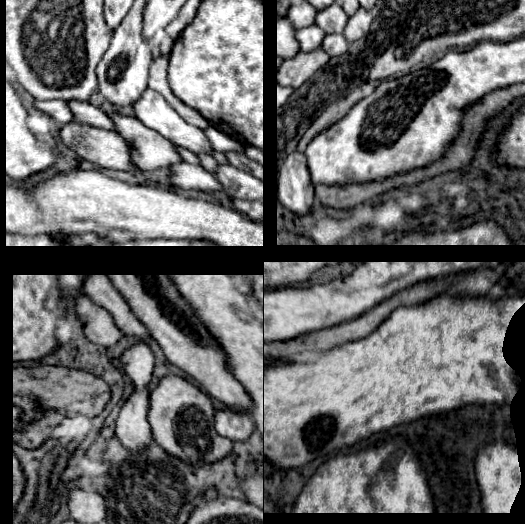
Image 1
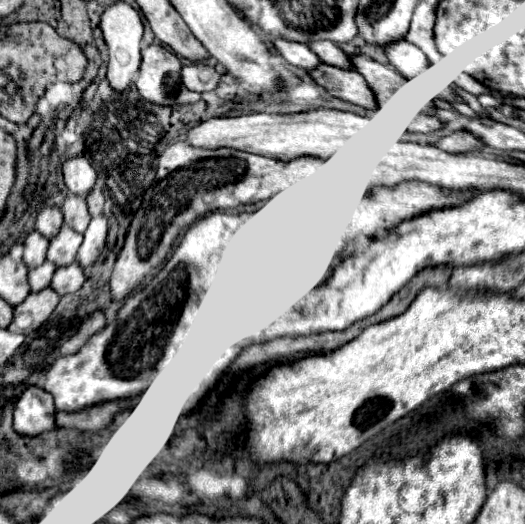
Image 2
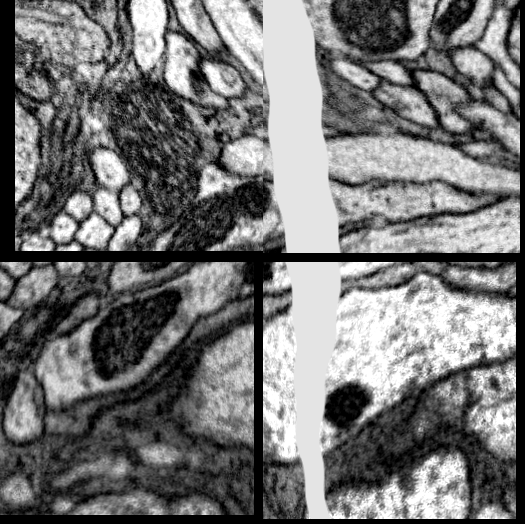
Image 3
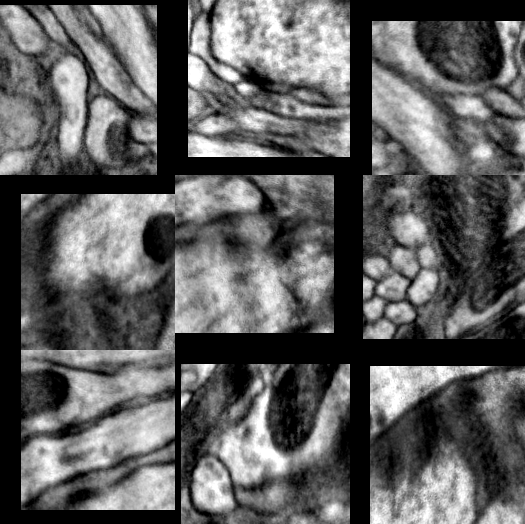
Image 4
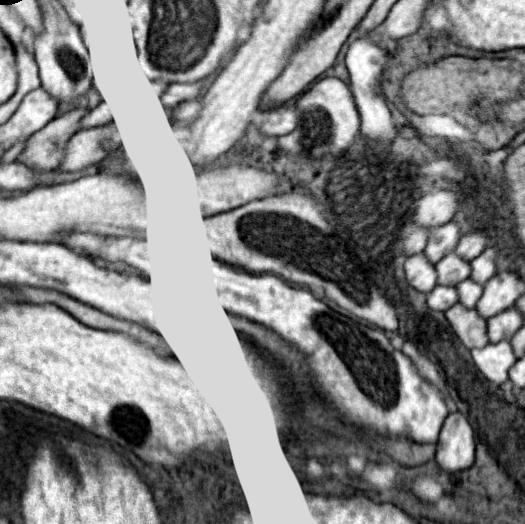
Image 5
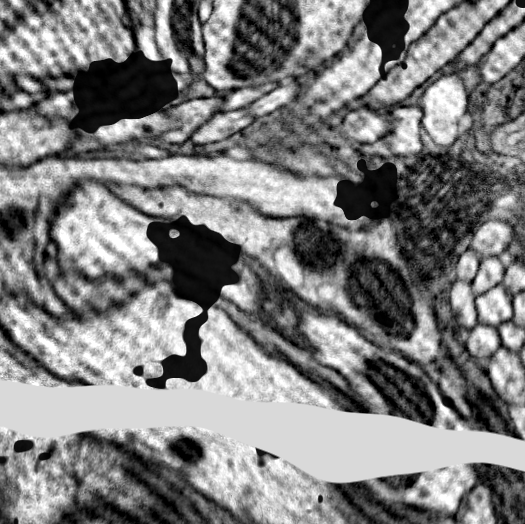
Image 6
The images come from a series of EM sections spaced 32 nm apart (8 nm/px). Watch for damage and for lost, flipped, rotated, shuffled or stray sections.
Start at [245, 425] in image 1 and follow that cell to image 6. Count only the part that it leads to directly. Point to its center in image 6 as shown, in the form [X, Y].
[364, 125]

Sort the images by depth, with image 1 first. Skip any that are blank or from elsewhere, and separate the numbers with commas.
1, 5, 4, 2, 3, 6

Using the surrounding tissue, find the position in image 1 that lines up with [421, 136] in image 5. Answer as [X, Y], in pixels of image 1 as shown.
[92, 436]

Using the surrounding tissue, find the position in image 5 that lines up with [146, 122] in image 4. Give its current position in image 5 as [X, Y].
[281, 109]

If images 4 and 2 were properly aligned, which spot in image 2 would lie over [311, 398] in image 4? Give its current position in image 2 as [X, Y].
[163, 332]

